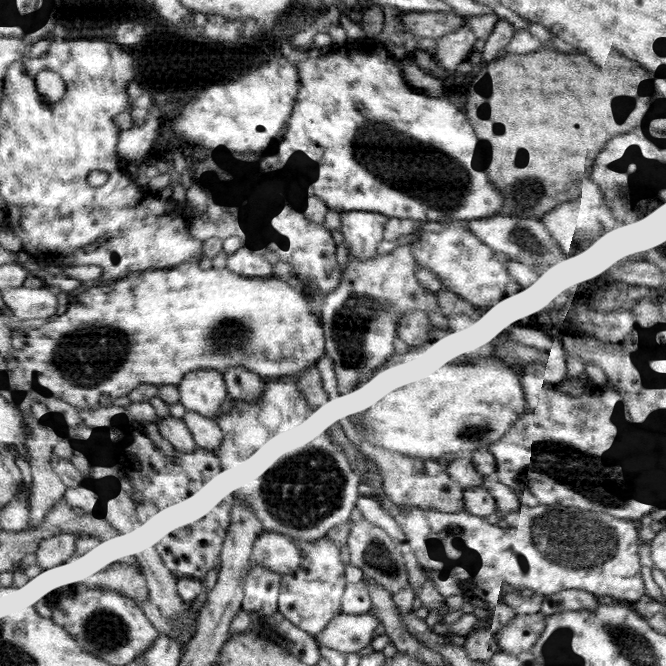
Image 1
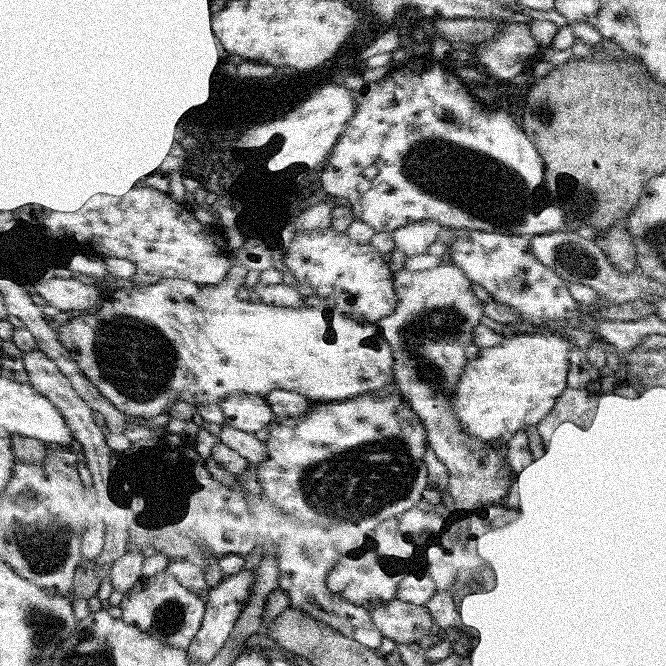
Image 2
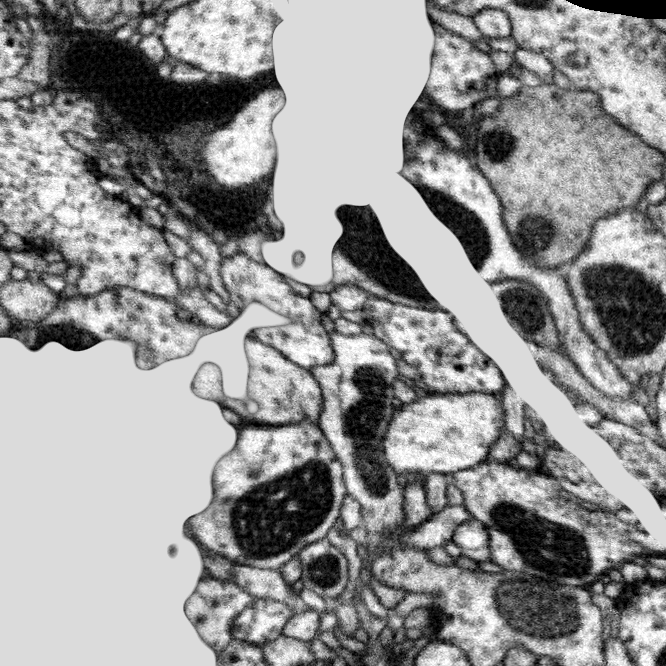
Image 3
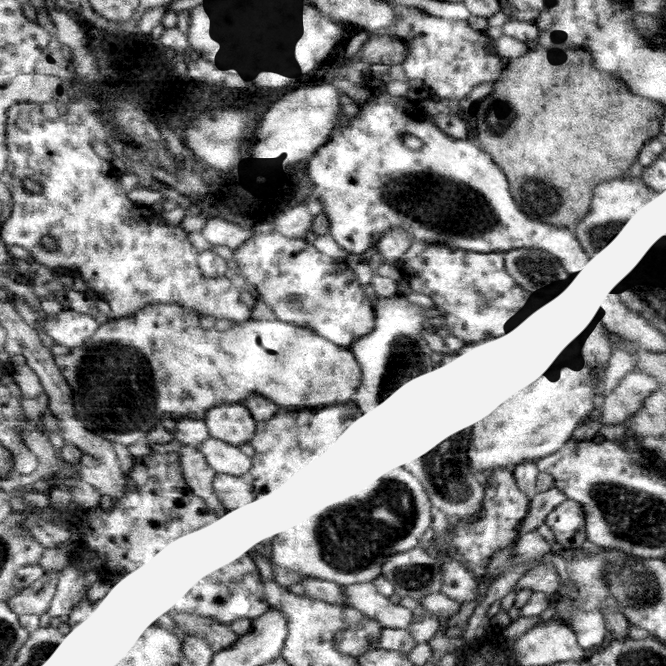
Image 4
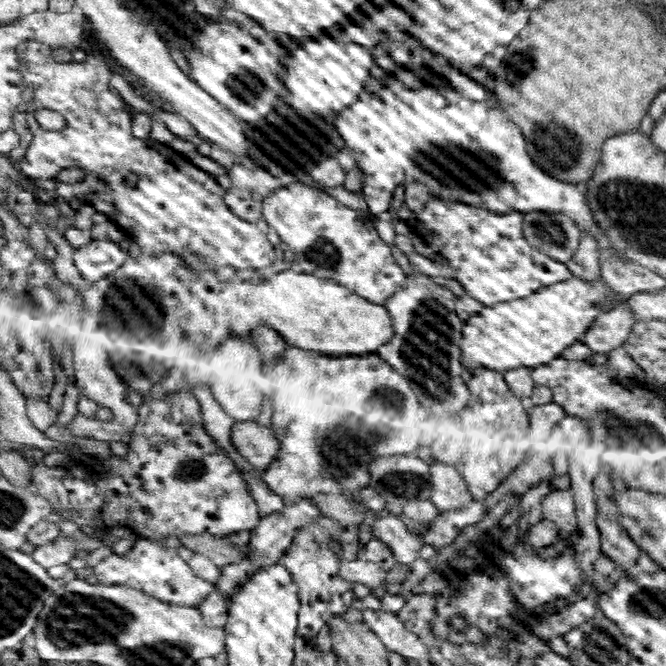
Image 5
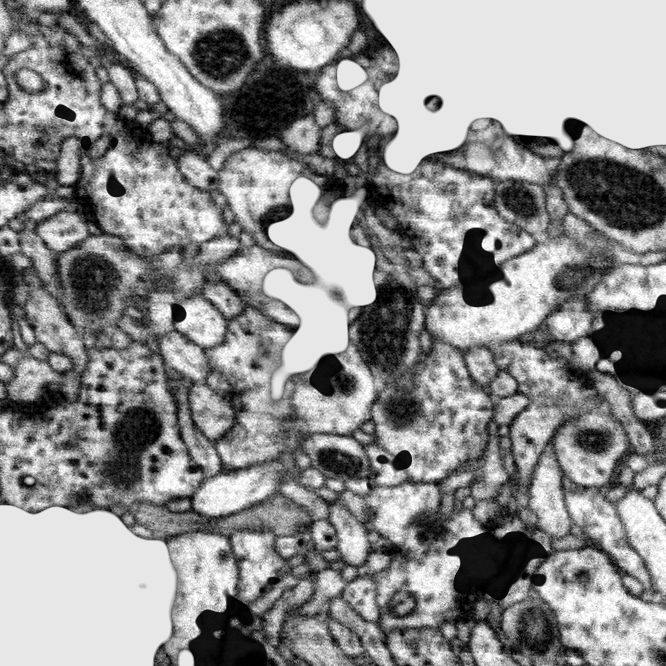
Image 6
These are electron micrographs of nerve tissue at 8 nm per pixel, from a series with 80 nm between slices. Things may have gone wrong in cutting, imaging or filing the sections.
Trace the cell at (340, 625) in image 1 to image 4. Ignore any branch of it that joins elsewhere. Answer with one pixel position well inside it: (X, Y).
(390, 665)

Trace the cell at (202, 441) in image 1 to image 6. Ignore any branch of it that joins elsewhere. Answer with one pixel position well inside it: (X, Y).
(192, 362)

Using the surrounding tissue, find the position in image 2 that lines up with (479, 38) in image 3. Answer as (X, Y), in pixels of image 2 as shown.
(525, 10)

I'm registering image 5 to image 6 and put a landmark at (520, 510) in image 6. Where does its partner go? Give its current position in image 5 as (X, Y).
(581, 527)

